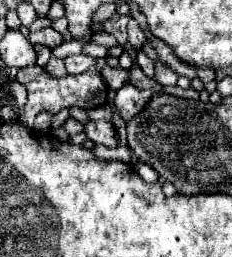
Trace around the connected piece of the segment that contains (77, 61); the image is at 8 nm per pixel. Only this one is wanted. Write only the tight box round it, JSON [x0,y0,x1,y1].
[64,55,96,73]

